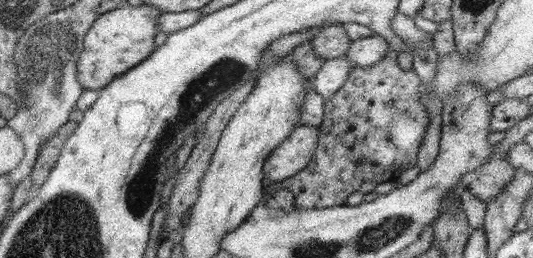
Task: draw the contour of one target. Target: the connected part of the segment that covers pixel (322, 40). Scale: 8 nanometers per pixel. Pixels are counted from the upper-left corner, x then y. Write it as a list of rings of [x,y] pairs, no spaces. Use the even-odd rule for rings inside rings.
[[[327,24],[315,28],[312,34],[311,47],[316,57],[333,59],[345,54],[351,39],[347,37],[342,24]]]

